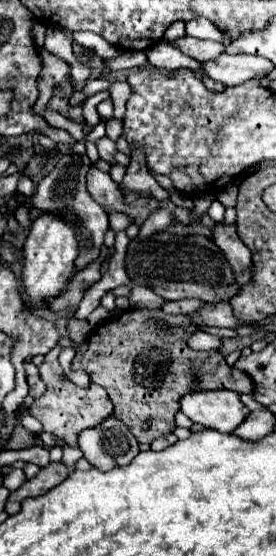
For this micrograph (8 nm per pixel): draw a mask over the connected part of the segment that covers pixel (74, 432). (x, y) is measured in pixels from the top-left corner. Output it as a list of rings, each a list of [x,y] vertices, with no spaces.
[[[55,346],[47,356],[45,362],[39,366],[39,374],[41,380],[45,382],[47,390],[41,398],[35,400],[35,404],[29,408],[29,412],[43,424],[43,432],[55,434],[57,438],[65,440],[69,446],[77,446],[77,436],[85,430],[85,428],[95,428],[97,424],[101,424],[105,418],[109,418],[113,414],[113,406],[111,400],[107,398],[107,392],[96,384],[91,384],[91,388],[83,390],[79,386],[75,386],[73,382],[65,380],[61,374],[61,366],[57,362],[61,348]]]

